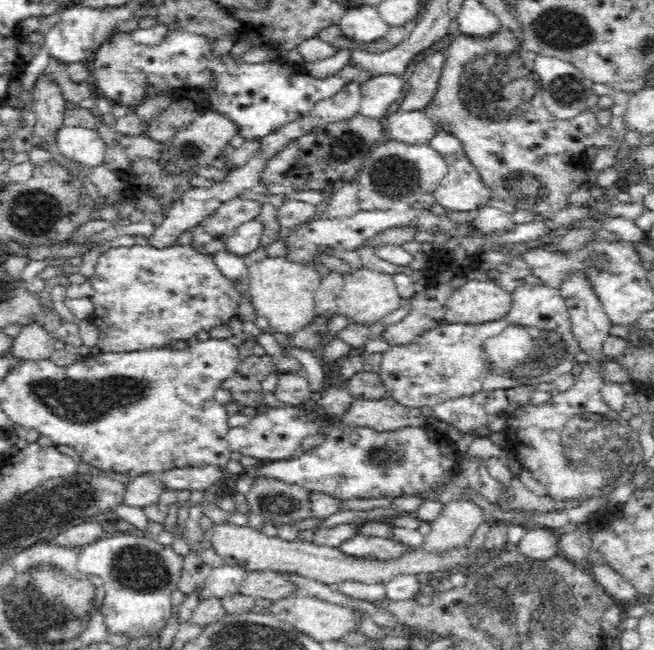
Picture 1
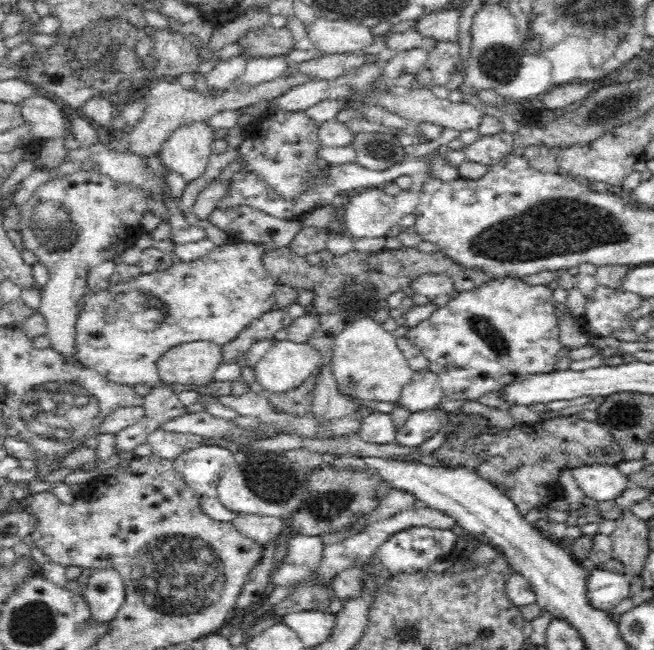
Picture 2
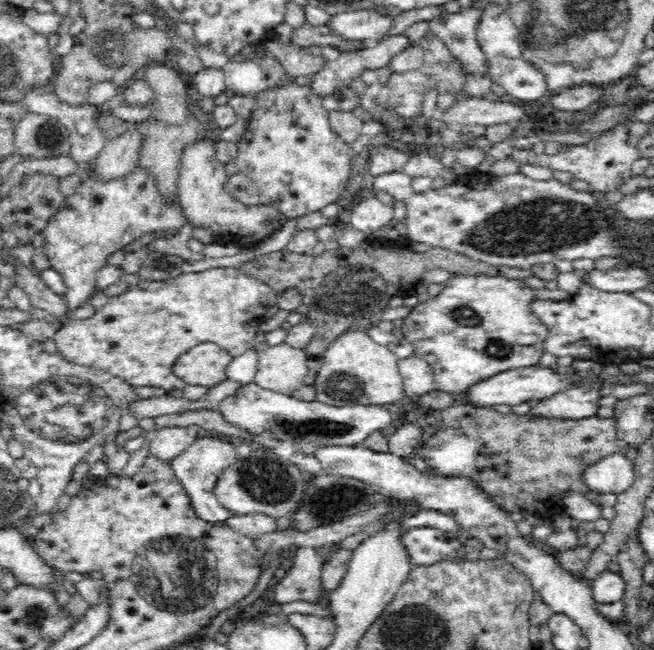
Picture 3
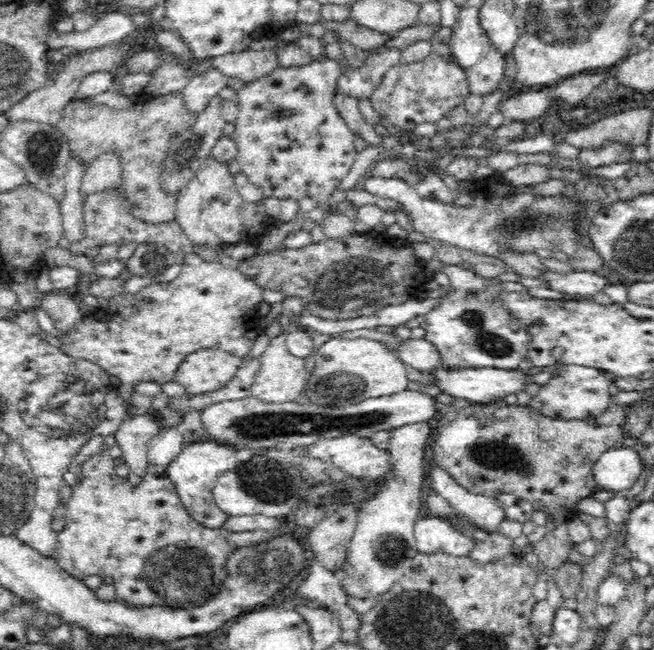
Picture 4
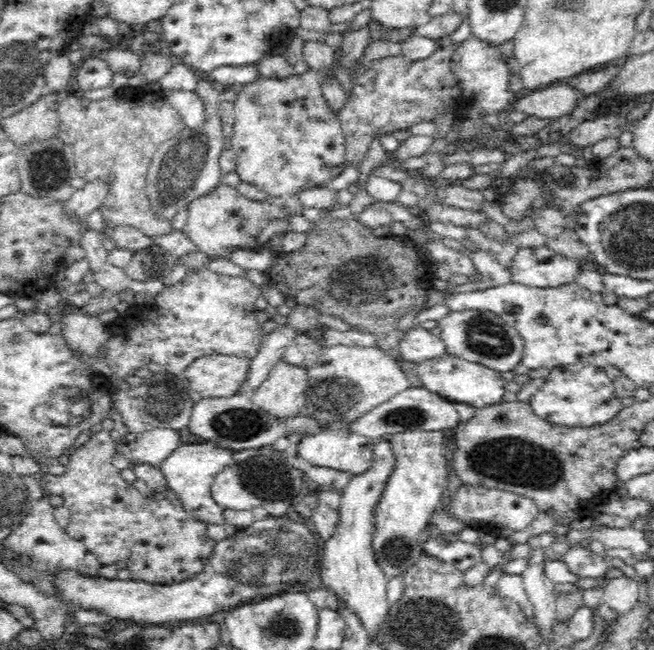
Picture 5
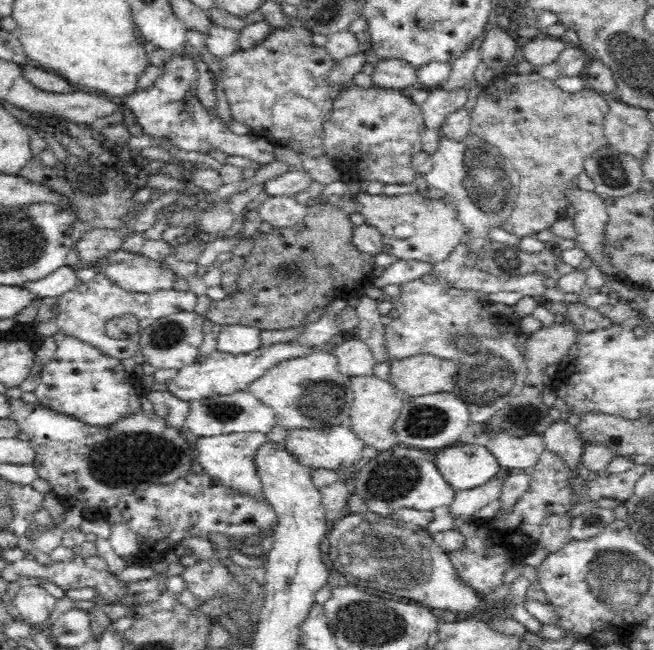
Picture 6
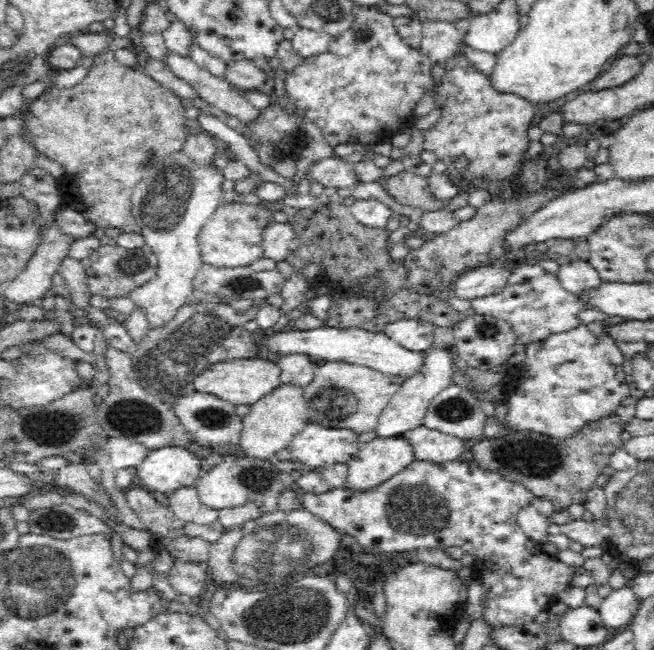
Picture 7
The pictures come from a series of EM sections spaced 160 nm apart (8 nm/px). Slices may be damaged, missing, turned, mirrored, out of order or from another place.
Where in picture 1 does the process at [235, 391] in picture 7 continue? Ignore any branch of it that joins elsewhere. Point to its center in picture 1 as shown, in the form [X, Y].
[475, 301]

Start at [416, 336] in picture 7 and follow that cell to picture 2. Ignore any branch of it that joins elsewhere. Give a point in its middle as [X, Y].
[424, 392]

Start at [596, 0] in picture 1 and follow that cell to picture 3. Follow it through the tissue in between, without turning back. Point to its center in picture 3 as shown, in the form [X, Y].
[26, 616]

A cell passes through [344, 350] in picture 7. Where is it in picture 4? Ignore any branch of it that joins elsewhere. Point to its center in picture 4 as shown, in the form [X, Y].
[475, 384]

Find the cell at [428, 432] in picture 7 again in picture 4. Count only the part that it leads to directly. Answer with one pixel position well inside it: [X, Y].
[383, 548]

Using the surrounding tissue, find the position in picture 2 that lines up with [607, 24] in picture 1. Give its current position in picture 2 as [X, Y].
[72, 647]

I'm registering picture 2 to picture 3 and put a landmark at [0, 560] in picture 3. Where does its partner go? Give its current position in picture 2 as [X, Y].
[0, 562]

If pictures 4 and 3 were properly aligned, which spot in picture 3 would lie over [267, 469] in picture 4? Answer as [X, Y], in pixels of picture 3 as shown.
[266, 467]

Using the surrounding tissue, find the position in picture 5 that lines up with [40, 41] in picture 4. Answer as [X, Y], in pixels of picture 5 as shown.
[45, 44]

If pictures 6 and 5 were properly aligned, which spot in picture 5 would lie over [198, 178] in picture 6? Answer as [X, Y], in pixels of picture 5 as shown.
[455, 176]

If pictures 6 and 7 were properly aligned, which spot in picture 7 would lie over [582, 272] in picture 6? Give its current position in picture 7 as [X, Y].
[71, 272]

